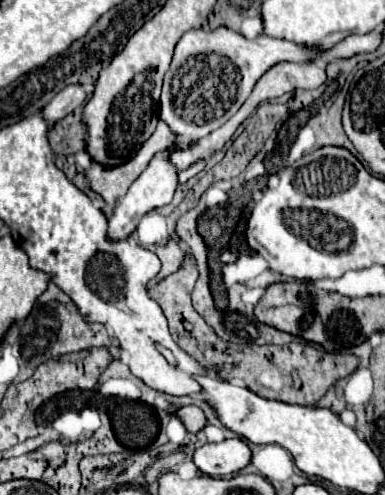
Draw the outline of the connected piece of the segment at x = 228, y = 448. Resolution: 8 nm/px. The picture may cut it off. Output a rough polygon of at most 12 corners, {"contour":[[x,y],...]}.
{"contour":[[236,437],[198,447],[192,461],[202,475],[244,469],[252,451]]}

